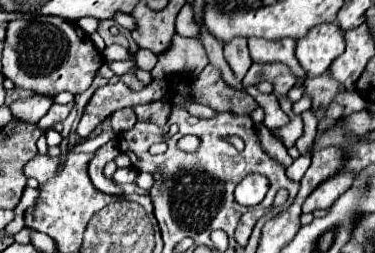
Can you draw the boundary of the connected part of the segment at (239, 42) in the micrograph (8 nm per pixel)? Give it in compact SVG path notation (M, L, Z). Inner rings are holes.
M233 38L229 44L223 46L225 50L225 60L231 66L233 74L237 80L243 80L243 76L247 74L249 66L253 64L249 58L249 50L247 50L247 40L245 38Z

